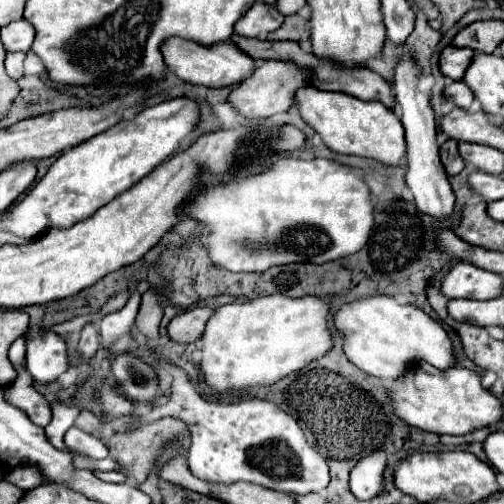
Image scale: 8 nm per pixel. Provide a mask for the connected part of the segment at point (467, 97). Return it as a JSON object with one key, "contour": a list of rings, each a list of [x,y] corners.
{"contour":[[[451,81],[445,89],[443,89],[443,97],[451,103],[455,103],[459,109],[469,109],[469,105],[473,103],[473,93],[471,89],[463,83],[463,81]]]}

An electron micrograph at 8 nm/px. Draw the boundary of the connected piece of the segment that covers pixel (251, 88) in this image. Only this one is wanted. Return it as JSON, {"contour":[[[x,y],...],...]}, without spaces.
{"contour":[[[263,61],[255,73],[231,89],[227,103],[235,107],[247,119],[261,119],[271,117],[277,113],[285,113],[293,105],[293,95],[299,87],[309,85],[309,73],[301,71],[295,63],[285,61]]]}

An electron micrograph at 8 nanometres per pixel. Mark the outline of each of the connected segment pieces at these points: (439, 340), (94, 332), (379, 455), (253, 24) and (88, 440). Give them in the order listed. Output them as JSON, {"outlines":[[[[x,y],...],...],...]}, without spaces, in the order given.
{"outlines":[[[[373,295],[345,303],[333,317],[337,331],[343,335],[343,351],[351,363],[365,373],[397,381],[415,361],[427,361],[437,369],[453,367],[453,345],[445,329],[415,305],[399,305],[389,295]]],[[[87,323],[83,327],[83,331],[81,331],[81,339],[79,339],[79,347],[77,349],[79,349],[81,357],[85,361],[89,361],[95,355],[97,347],[99,347],[99,327],[95,323]]],[[[375,451],[373,455],[361,459],[351,471],[349,487],[357,499],[373,499],[383,491],[383,471],[385,471],[385,453]]],[[[257,1],[251,11],[235,23],[235,35],[239,37],[263,37],[281,27],[285,17],[277,11],[275,5]]],[[[71,427],[67,433],[65,433],[65,445],[71,447],[73,451],[79,451],[91,459],[105,459],[109,455],[107,447],[93,435],[77,429],[77,427]]]]}

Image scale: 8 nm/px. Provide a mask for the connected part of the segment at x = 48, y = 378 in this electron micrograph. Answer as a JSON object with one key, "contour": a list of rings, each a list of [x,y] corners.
{"contour":[[[35,331],[27,341],[25,369],[37,383],[53,383],[69,369],[69,355],[63,337],[51,331]]]}

